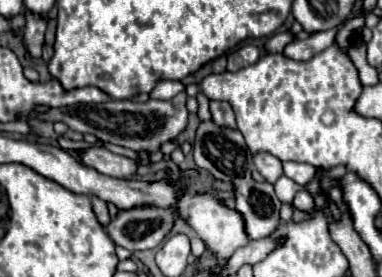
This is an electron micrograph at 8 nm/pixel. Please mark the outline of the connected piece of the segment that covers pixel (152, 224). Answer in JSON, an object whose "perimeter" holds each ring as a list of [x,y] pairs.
{"perimeter":[[[136,206],[130,210],[120,210],[106,226],[106,232],[116,246],[122,246],[130,252],[150,250],[164,242],[176,220],[176,206]]]}

